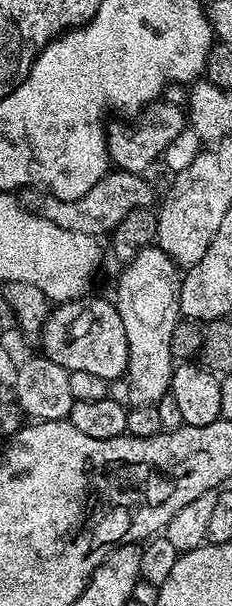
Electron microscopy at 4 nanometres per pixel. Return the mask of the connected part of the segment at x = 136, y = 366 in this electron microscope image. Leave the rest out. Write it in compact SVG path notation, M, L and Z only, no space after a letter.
M151 245L139 251L129 262L116 287L114 304L125 326L128 349L127 400L133 406L153 405L169 392L176 366L170 351L170 340L180 315L181 283L183 281L176 262Z

